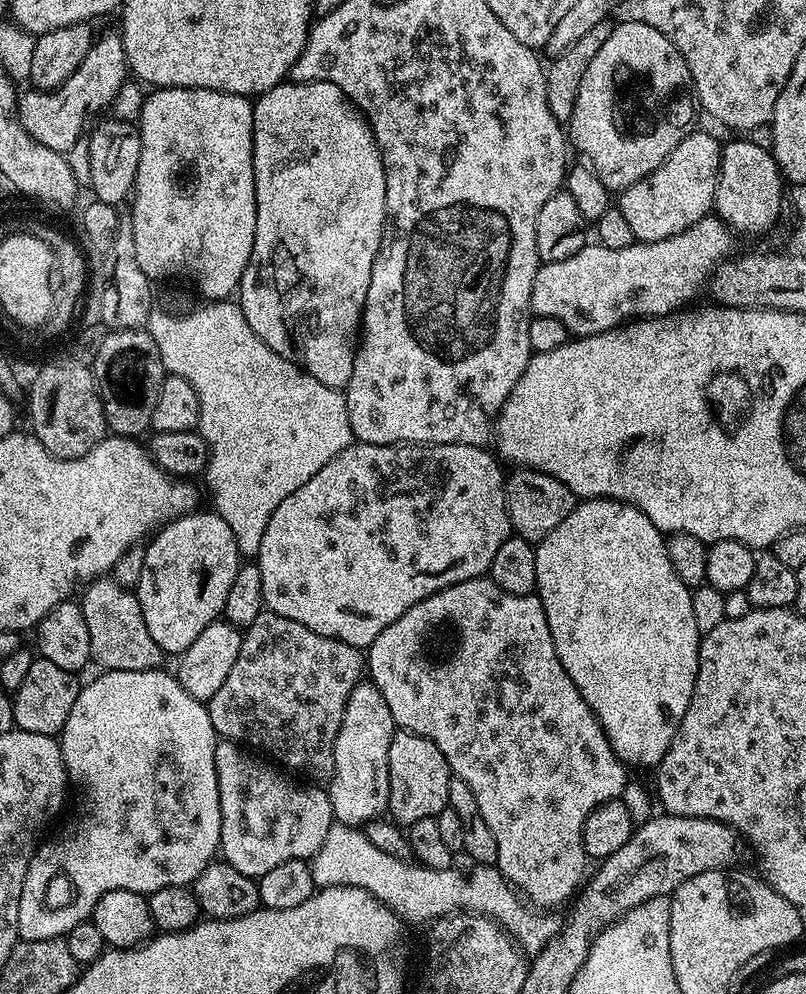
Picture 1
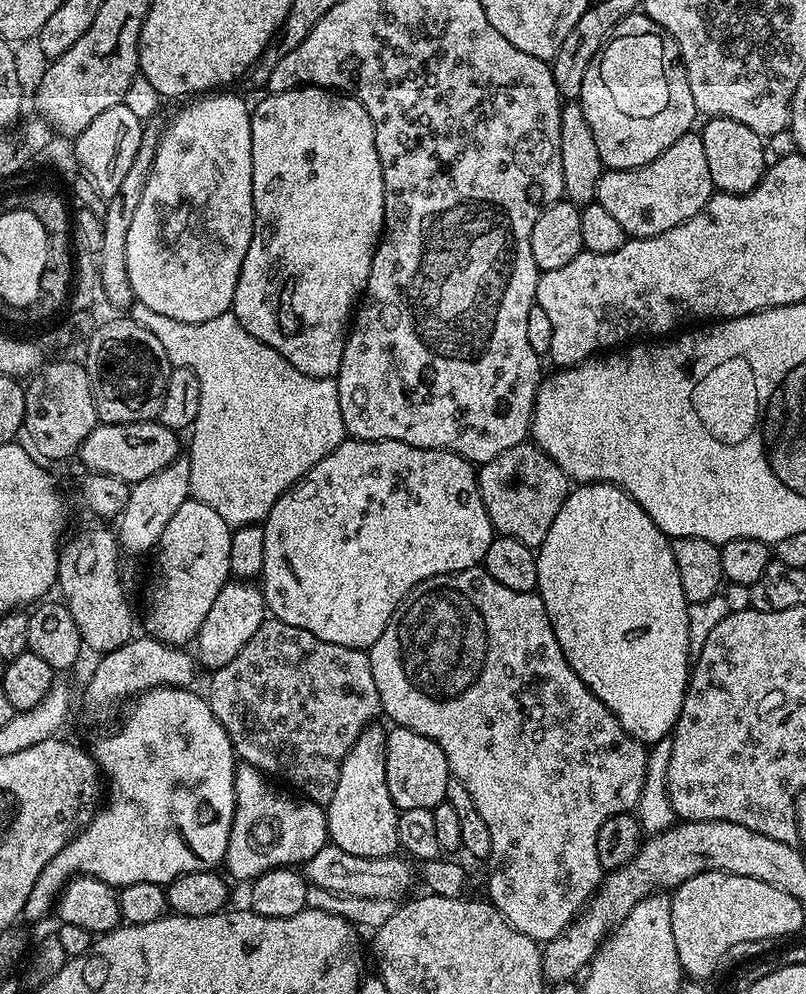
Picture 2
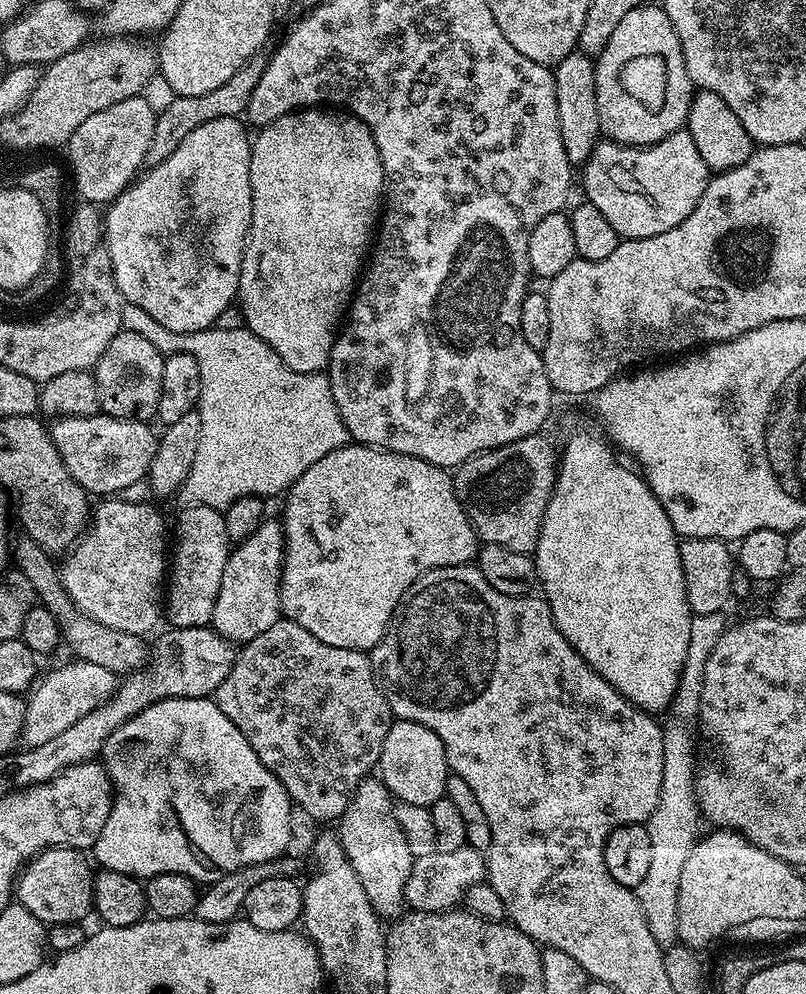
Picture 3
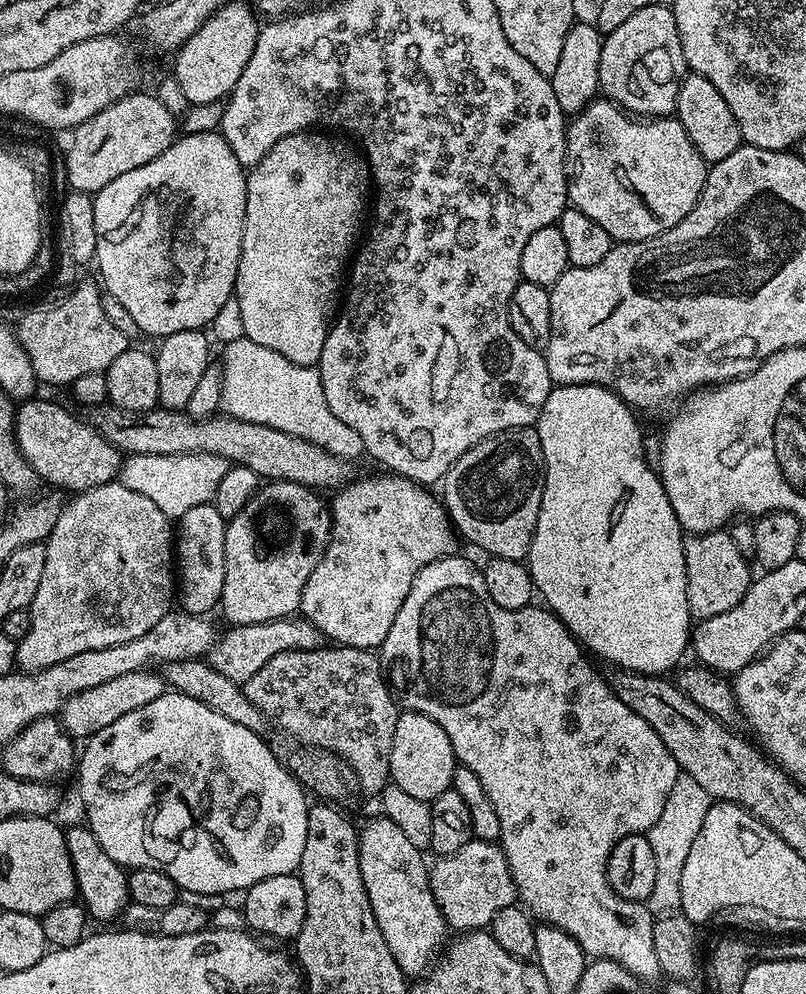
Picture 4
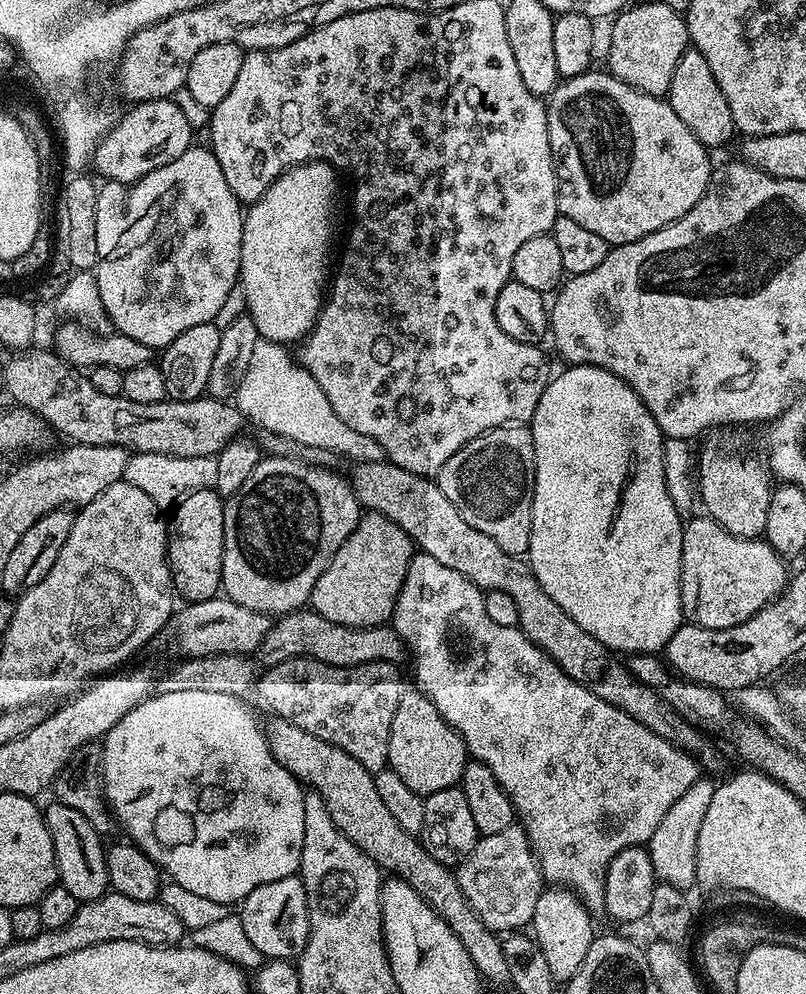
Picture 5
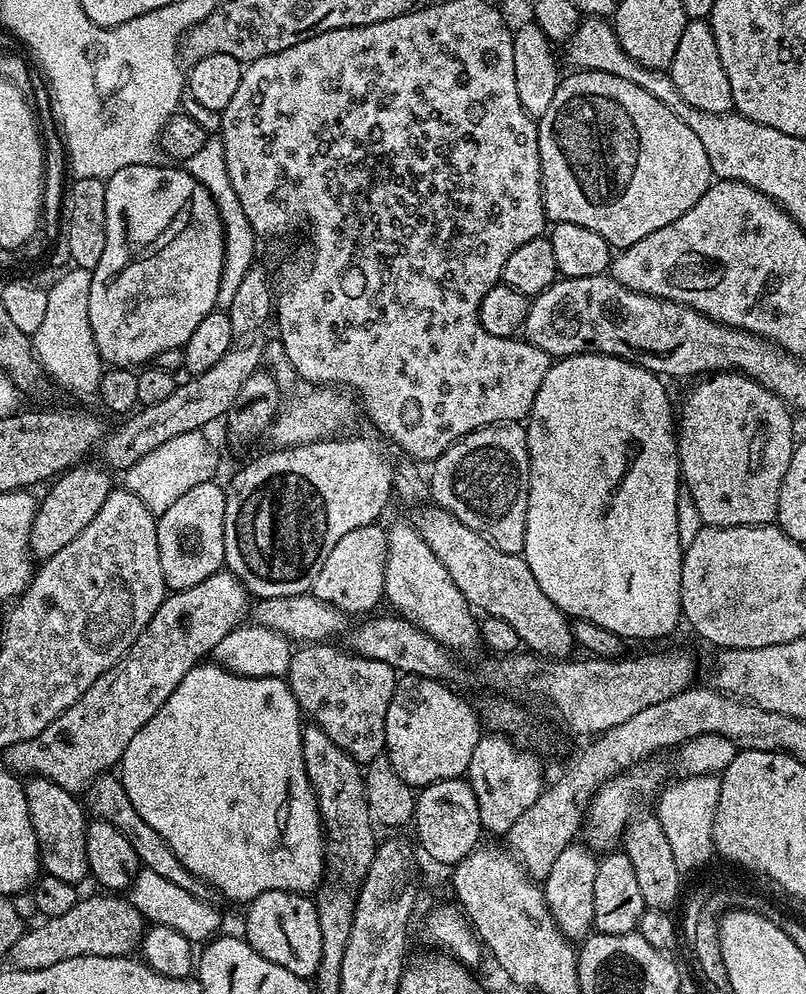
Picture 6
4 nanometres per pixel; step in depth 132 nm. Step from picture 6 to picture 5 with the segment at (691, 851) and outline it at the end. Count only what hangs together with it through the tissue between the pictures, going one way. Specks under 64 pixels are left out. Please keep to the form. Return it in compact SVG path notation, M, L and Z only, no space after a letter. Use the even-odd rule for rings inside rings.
M701 778L662 814L662 822L658 822L658 830L648 839L647 850L650 862L654 862L656 879L661 884L669 884L687 893L688 888L695 889L696 882L696 855L698 854L698 830L702 830L702 818L706 818L706 810L710 807L710 798L714 798L716 784Z

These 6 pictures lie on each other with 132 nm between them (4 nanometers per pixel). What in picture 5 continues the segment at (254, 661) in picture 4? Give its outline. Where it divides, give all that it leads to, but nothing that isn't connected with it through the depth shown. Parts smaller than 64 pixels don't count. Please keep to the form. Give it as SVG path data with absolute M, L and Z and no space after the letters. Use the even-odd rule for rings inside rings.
M297 610L286 612L279 617L258 649L259 663L264 666L271 666L295 656L305 656L311 660L343 668L374 662L399 665L400 659L406 656L406 645L395 628L388 624L369 628L351 628L342 626L338 622L330 622L330 618L322 618L322 614L311 610Z

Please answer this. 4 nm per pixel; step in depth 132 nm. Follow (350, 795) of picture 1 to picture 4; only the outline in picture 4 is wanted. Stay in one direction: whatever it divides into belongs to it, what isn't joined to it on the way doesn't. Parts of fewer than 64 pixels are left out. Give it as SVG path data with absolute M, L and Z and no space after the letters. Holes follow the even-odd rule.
M377 814L373 820L366 821L364 828L362 824L358 839L358 866L362 870L362 882L366 886L378 930L382 930L382 938L386 938L386 946L390 946L390 954L394 954L394 962L398 962L405 977L423 977L445 947L444 935L449 935L450 932L448 925L444 923L442 910L438 910L438 902L434 902L434 894L428 881L430 868L427 863L424 865L425 853L413 846L406 839L406 834L402 834L402 830L383 814Z

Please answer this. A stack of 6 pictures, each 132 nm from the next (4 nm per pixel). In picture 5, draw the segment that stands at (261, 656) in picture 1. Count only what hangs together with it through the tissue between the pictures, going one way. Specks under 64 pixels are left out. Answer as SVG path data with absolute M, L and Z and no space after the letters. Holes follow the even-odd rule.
M295 656L265 667L259 673L254 692L255 695L260 695L261 702L269 708L267 711L271 715L286 718L294 722L294 726L302 726L302 730L346 750L346 754L358 758L358 762L362 762L366 770L375 774L388 768L390 726L394 722L394 710L398 710L398 698L405 689L405 685L400 684L400 670L397 665L386 662L343 668L305 656Z

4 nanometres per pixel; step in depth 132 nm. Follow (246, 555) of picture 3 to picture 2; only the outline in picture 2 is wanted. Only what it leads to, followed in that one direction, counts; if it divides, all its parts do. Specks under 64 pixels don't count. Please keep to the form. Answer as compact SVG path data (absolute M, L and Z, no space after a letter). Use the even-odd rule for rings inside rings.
M229 582L214 598L214 606L210 606L210 614L206 614L206 622L202 622L202 630L194 641L194 655L201 669L215 670L226 666L250 638L262 626L266 619L264 593L252 582Z

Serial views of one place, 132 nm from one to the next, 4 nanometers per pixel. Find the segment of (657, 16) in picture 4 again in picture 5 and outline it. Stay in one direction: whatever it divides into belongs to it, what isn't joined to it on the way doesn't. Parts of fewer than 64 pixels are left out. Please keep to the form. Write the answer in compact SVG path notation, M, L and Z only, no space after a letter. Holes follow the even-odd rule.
M656 2L625 7L611 24L607 71L646 94L663 97L670 86L670 78L674 78L674 66L678 66L682 54L690 47L685 17L670 6Z

